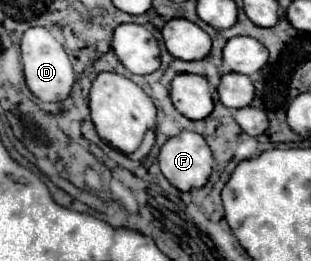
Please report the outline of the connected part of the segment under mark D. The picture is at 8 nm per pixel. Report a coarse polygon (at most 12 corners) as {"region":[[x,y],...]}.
{"region":[[46,28],[22,36],[26,84],[42,102],[70,96],[74,70]]}

